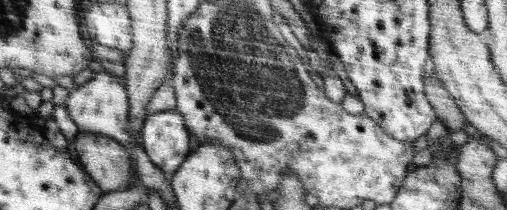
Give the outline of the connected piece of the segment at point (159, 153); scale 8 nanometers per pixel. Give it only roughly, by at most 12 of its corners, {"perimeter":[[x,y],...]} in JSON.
{"perimeter":[[178,111],[145,117],[141,144],[169,176],[190,154]]}

